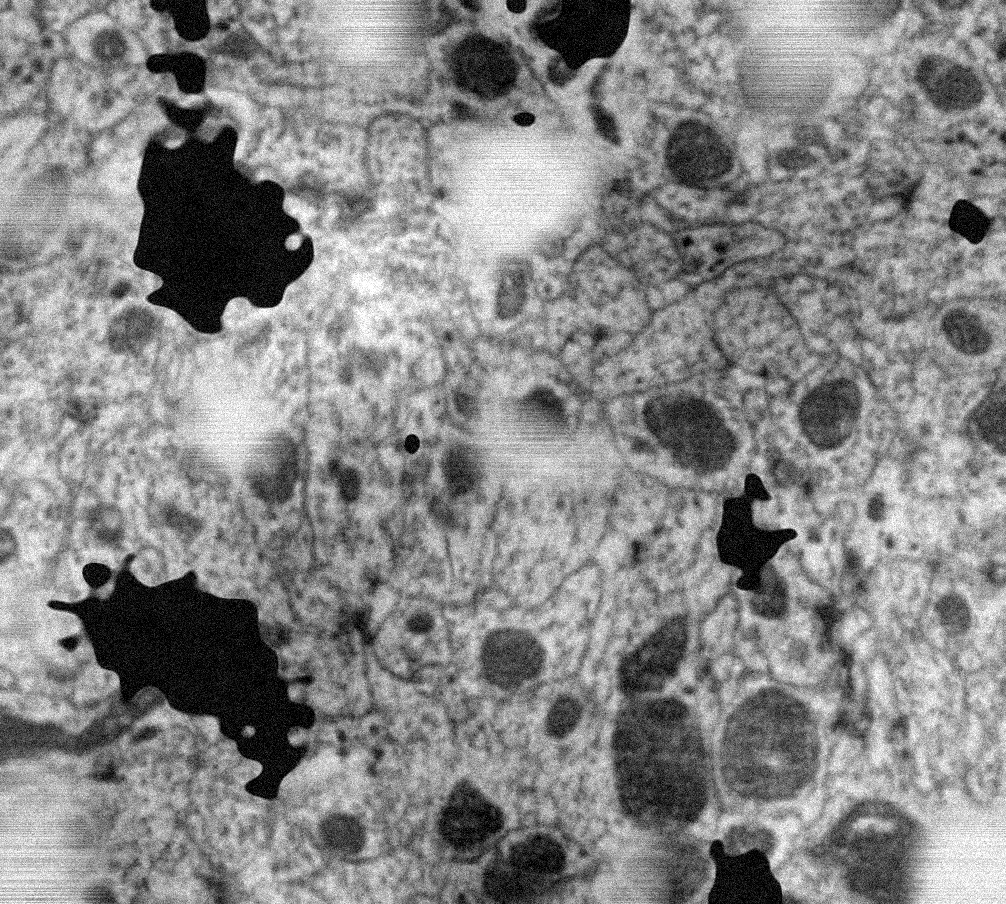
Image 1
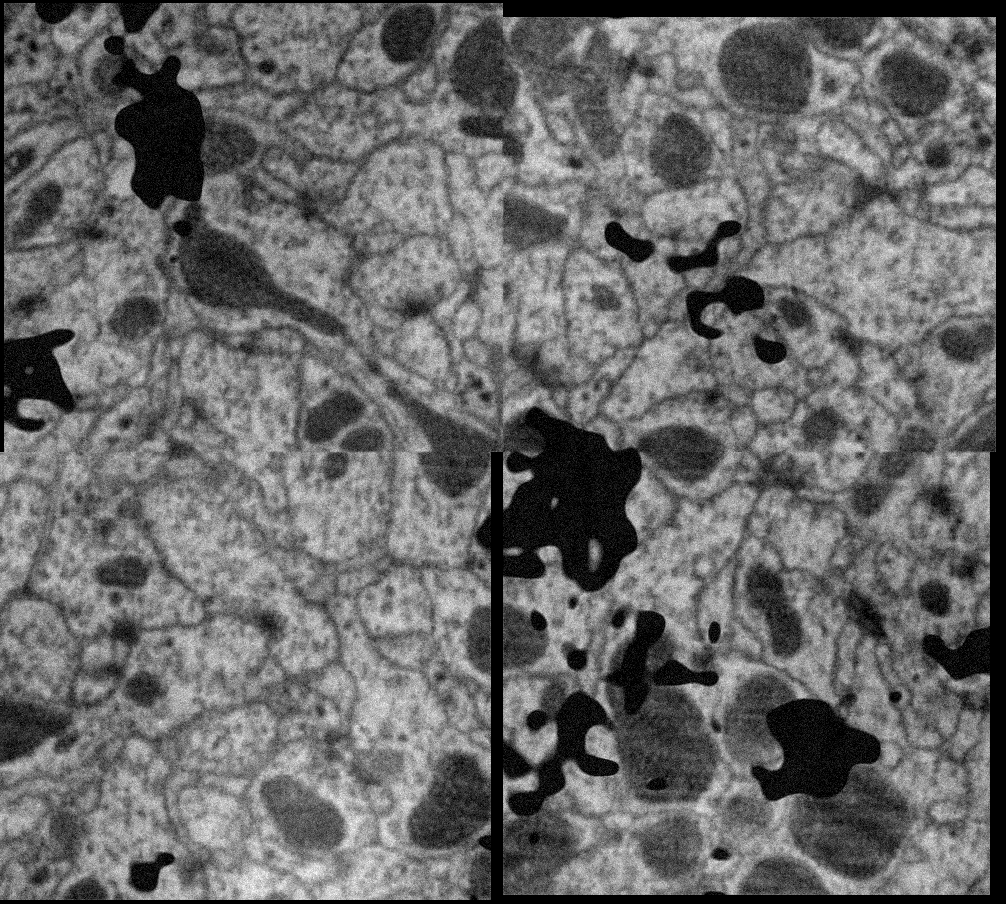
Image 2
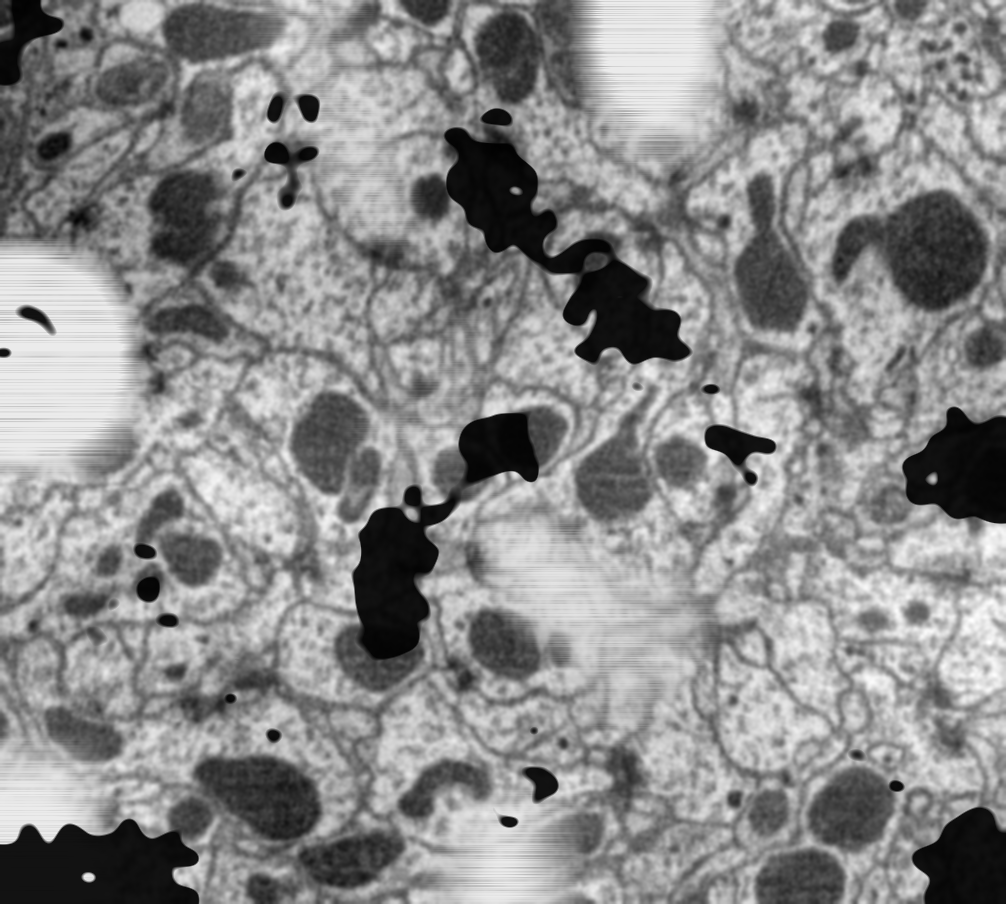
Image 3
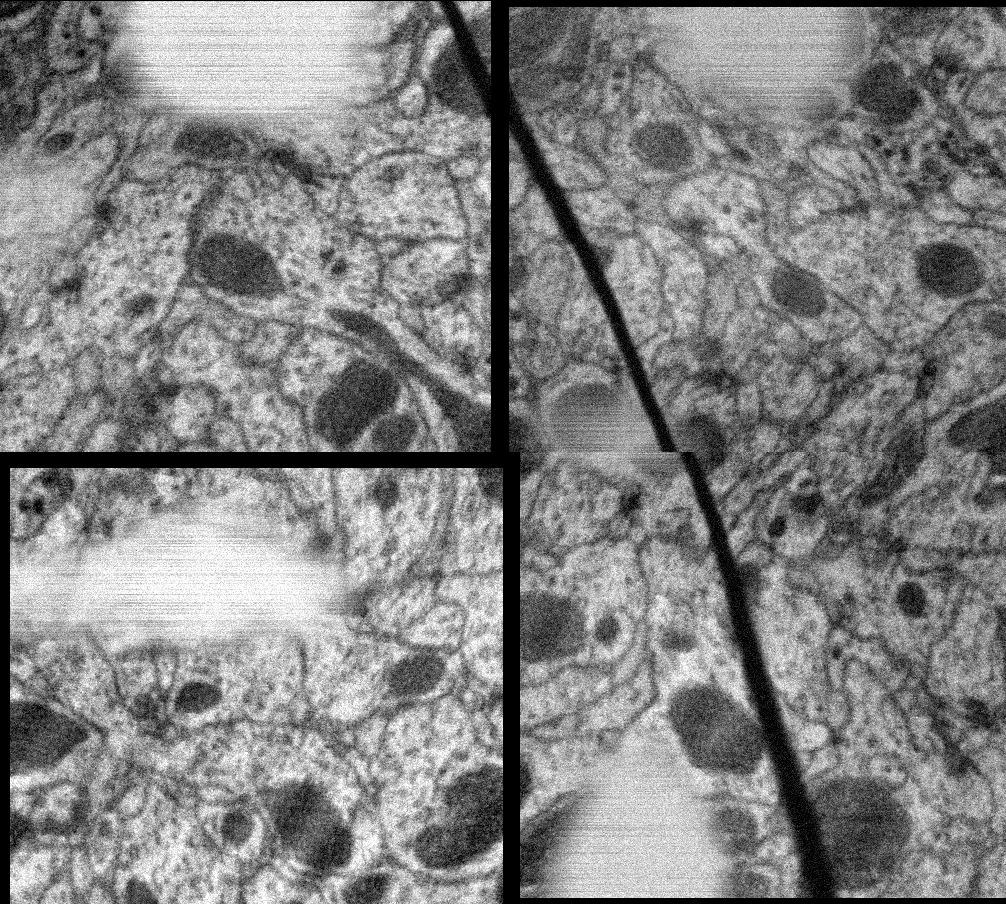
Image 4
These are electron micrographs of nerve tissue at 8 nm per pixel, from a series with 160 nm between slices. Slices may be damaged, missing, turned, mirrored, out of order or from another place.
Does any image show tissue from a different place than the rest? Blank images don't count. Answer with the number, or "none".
none

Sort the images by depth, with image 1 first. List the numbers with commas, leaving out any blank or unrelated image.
1, 2, 4, 3

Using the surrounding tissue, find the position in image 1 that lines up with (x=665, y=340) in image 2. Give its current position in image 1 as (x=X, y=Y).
(x=672, y=319)

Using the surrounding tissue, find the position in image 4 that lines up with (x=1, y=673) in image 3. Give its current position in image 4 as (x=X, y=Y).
(x=45, y=686)

